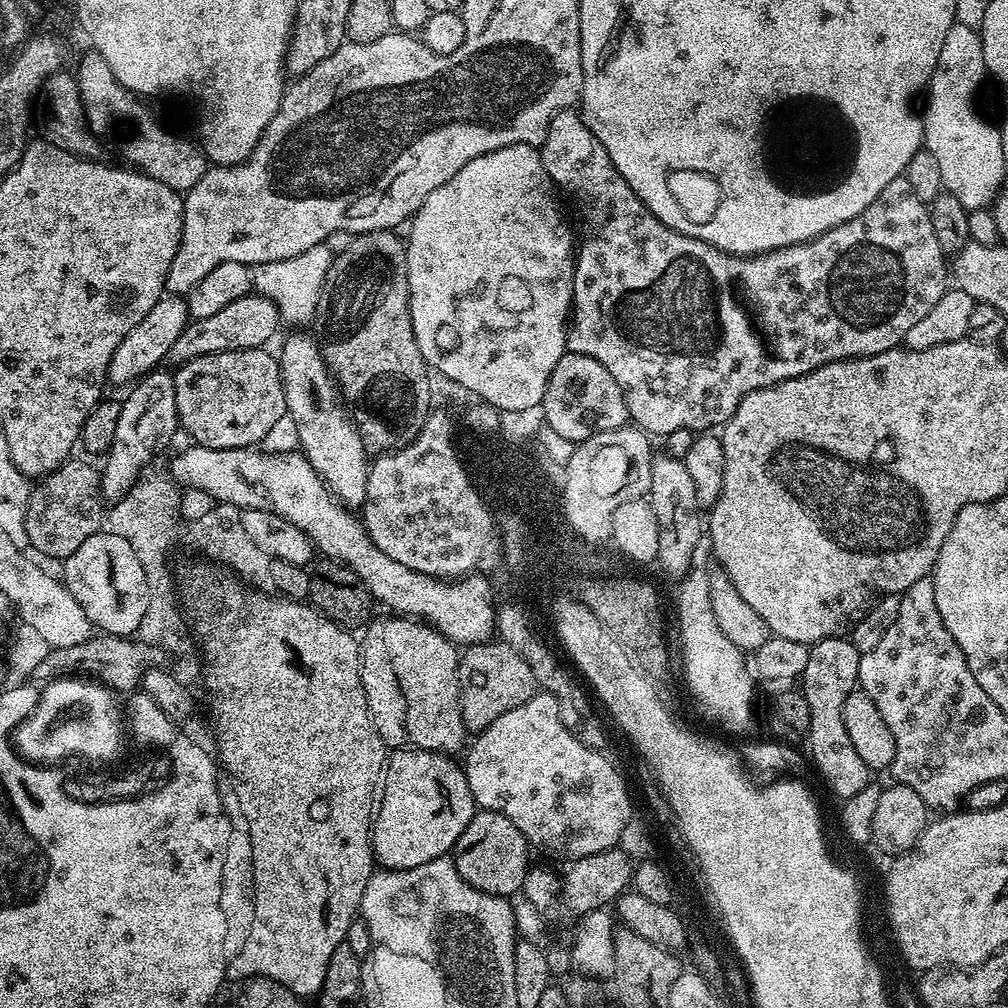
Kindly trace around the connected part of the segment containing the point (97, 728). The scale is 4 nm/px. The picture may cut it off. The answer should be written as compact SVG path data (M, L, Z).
M57 678L42 689L32 715L14 733L17 753L37 766L52 766L68 758L112 762L124 750L126 724L117 697L105 685L78 678Z

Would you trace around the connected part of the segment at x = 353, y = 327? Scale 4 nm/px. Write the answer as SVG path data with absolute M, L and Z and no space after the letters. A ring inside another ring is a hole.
M392 230L382 232L361 232L353 235L350 246L346 246L344 252L335 253L329 272L325 274L323 282L323 291L319 296L318 319L320 318L320 334L318 333L318 343L320 352L324 357L328 370L334 377L339 391L342 393L343 399L352 403L352 412L350 410L351 419L355 421L355 425L359 428L361 438L367 451L372 454L383 454L385 452L395 452L398 448L405 448L412 440L420 437L422 426L428 420L430 413L433 411L432 405L432 384L428 381L430 369L424 363L422 354L418 350L418 342L414 334L414 326L412 325L412 315L410 314L410 306L408 305L408 250L403 239L396 237L397 233Z

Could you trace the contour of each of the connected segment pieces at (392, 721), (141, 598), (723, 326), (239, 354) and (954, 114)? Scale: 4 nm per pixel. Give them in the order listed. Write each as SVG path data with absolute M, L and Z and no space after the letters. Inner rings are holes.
M403 614L384 615L388 616L381 620L373 619L363 629L360 657L360 677L366 694L366 706L378 734L392 750L425 748L431 752L456 754L460 747L465 747L464 736L466 737L460 713L461 653L457 645L427 623L417 622Z
M101 530L86 538L86 542L82 542L82 546L74 550L74 554L70 554L62 561L62 568L64 568L62 583L68 587L70 594L74 594L74 598L78 598L78 606L86 610L86 618L90 618L90 622L101 633L109 636L131 637L138 632L143 616L150 612L148 576L144 573L144 564L140 561L139 555L141 556L141 553L132 548L125 537Z
M565 110L553 118L544 143L538 151L542 158L542 166L553 185L561 193L564 192L576 203L576 212L580 215L580 224L584 227L584 237L579 237L574 270L574 290L572 291L572 311L568 329L567 351L577 352L583 356L594 358L610 370L614 382L624 395L628 407L628 415L635 427L656 438L669 436L674 430L688 428L700 434L705 430L719 429L738 410L742 398L754 390L769 388L781 384L783 380L793 380L799 376L810 374L816 368L826 366L839 360L853 360L859 356L882 354L891 348L899 348L906 338L906 330L915 326L930 310L934 310L938 300L950 288L950 272L946 267L946 254L942 246L938 246L938 238L934 234L934 222L930 222L929 205L914 194L910 182L906 179L895 180L862 210L850 222L842 222L822 235L808 240L805 244L791 244L785 248L775 248L773 252L758 252L755 256L733 256L731 252L723 252L713 244L702 242L698 238L690 238L670 226L666 226L650 209L630 190L626 178L618 174L614 162L610 162L610 154L606 154L606 146L598 142L598 138L588 129L588 122L576 110Z
M263 347L250 349L236 349L233 352L214 353L204 357L196 357L192 361L187 361L174 372L175 386L174 398L177 400L177 418L179 427L185 432L188 431L193 436L195 443L202 448L217 448L218 450L230 450L231 448L251 448L259 445L259 440L264 440L276 428L276 423L280 419L285 419L287 413L286 394L284 393L283 378L279 359L266 352Z
M953 22L950 30L946 30L946 39L942 41L942 54L938 54L936 68L932 71L932 79L926 85L928 105L922 111L924 125L923 147L934 154L938 162L938 170L942 174L944 191L954 194L958 202L969 212L987 209L996 198L996 193L1005 187L1004 168L1006 162L1002 158L1002 138L1000 129L995 123L991 124L980 113L976 99L980 96L980 87L986 81L984 55L982 54L982 38L977 29Z

